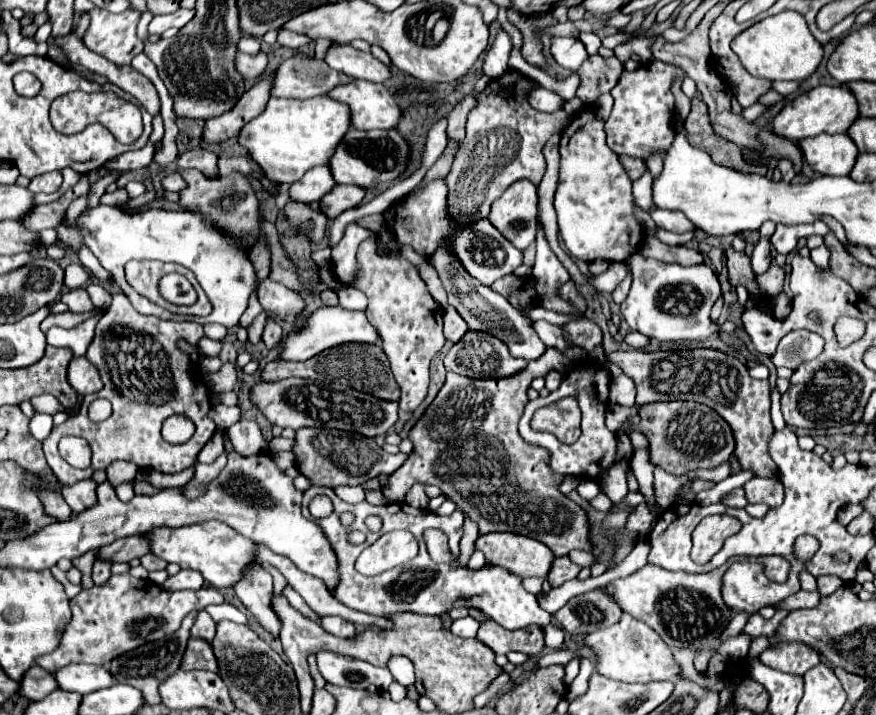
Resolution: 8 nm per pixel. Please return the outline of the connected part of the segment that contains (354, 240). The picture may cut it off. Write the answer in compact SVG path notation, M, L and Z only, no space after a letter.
M352 223L346 227L342 241L336 247L332 247L332 271L342 285L352 285L358 279L360 265L356 261L356 249L370 235L372 231Z

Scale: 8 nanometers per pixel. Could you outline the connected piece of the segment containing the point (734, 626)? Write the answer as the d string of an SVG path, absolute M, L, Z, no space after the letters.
M736 615L736 617L730 621L730 625L726 627L726 631L720 635L718 641L722 643L722 641L726 641L726 639L730 639L730 637L736 637L738 633L742 633L746 621L748 621L748 615Z

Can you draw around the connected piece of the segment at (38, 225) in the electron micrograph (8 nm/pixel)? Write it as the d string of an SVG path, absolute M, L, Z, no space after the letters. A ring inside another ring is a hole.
M82 175L80 181L78 181L72 189L68 189L58 201L52 201L52 203L46 203L46 205L34 205L34 207L20 219L20 223L22 223L26 229L30 229L30 231L54 229L54 227L60 223L60 219L64 217L70 201L76 199L78 195L84 195L84 193L88 191L88 187L90 187L90 181L88 181L86 175Z

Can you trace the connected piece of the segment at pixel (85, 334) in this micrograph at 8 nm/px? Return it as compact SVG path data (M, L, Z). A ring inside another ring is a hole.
M102 313L94 319L88 319L84 323L80 323L78 327L72 329L62 329L62 327L52 327L46 337L50 345L58 345L58 347L68 347L72 349L72 353L76 357L84 357L86 349L94 337L94 325L98 323L98 319L102 317Z

